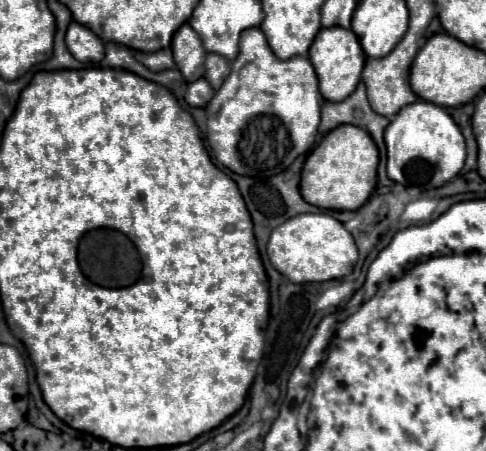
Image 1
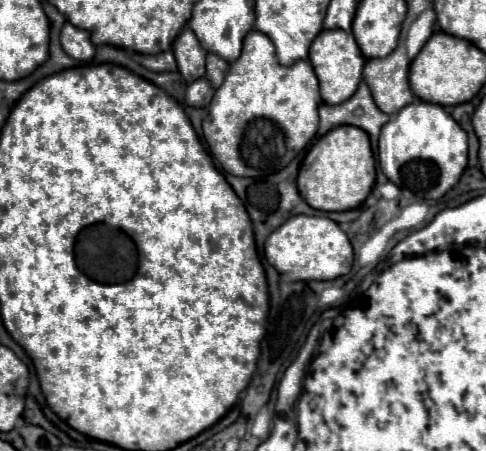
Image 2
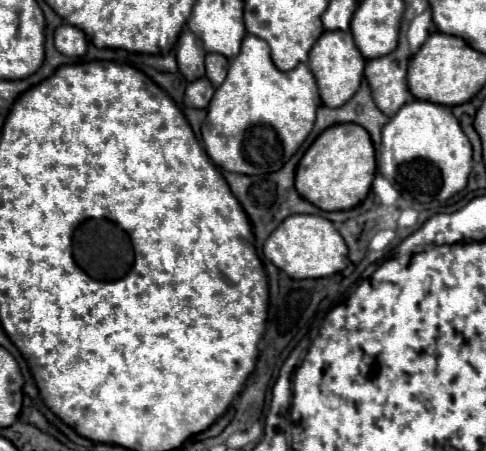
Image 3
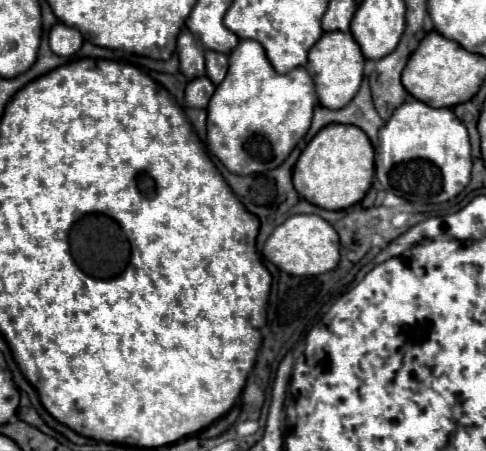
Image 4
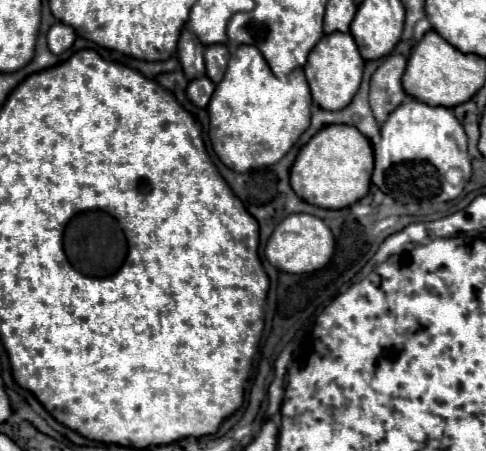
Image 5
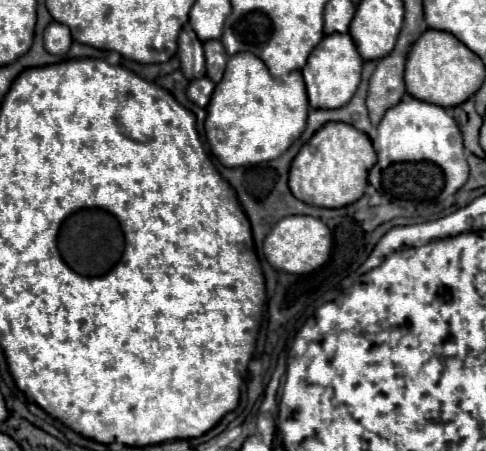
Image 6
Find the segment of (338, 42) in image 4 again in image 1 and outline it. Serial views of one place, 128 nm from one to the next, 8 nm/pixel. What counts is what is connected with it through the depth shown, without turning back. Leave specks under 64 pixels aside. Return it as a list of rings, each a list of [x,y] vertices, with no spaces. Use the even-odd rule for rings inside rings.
[[[322,28],[310,46],[310,62],[316,68],[316,76],[320,80],[320,94],[330,102],[340,102],[356,90],[366,56],[364,56],[364,50],[360,48],[360,42],[356,40],[356,34],[352,30]]]

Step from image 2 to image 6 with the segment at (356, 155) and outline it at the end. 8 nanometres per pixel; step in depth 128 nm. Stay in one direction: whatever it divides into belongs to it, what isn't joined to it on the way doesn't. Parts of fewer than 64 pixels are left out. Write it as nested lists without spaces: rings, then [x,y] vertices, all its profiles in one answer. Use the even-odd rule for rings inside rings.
[[[328,122],[324,124],[296,154],[290,166],[292,194],[312,206],[342,208],[356,202],[366,190],[368,170],[376,164],[376,152],[370,138],[352,124]]]

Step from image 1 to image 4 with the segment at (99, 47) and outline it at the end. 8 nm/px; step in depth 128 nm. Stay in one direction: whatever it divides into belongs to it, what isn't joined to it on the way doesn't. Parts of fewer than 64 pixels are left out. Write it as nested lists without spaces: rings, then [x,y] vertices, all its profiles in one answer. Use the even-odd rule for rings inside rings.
[[[62,22],[54,24],[50,30],[50,48],[56,56],[72,56],[82,46],[80,30],[66,26]]]

